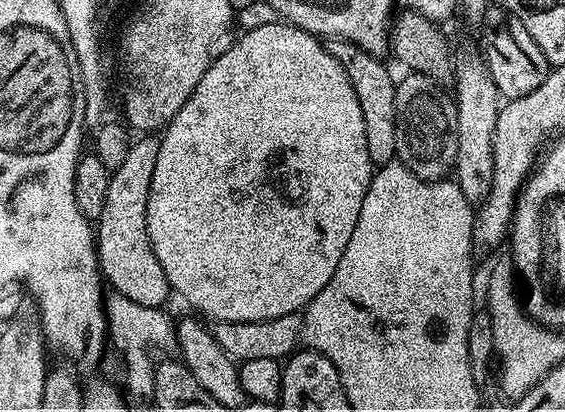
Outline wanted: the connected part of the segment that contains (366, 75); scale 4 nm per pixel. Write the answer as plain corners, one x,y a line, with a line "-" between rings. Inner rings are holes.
332,40
330,51
345,67
345,75
349,75
349,83
353,83
353,91
357,91
357,103
361,103
361,119
365,119
365,144
369,147
369,159
372,166
387,165
396,160
397,127
395,126
395,86
396,78
382,65
380,58
374,53
367,53
348,41

